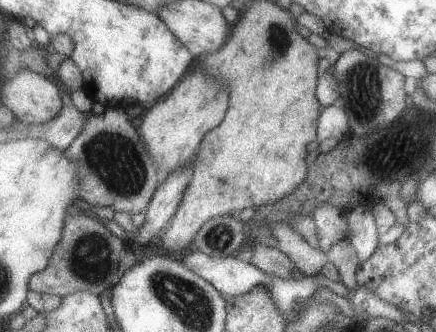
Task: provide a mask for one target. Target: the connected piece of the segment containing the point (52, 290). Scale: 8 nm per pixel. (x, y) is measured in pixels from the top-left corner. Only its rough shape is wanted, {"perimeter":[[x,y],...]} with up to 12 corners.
{"perimeter":[[88,216],[64,217],[30,291],[99,295],[118,282],[124,242]]}

